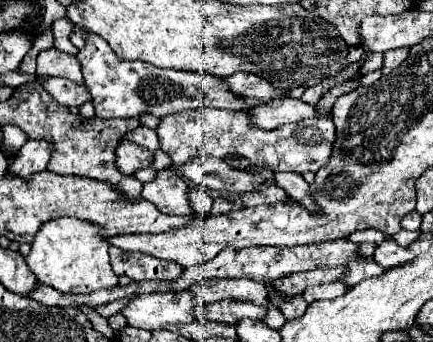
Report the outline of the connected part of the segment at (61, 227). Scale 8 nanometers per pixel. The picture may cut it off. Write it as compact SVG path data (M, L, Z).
M57 218L45 222L31 242L31 252L25 256L29 270L45 286L63 294L81 294L119 284L119 276L109 262L109 242L103 240L97 228L77 218Z

